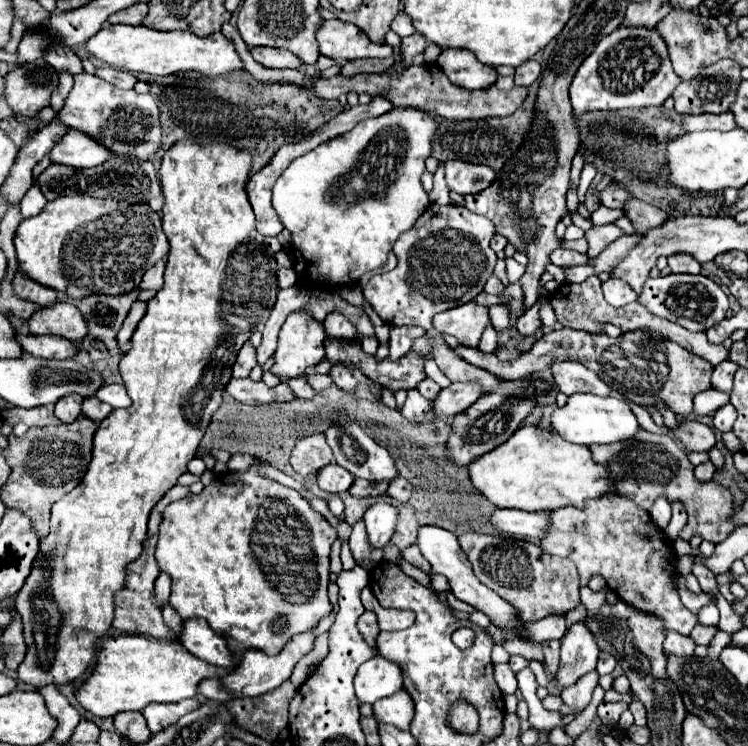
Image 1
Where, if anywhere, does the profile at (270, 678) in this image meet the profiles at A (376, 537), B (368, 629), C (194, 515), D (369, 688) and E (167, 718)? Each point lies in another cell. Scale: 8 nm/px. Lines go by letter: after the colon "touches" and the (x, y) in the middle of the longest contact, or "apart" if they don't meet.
A: apart
B: apart
C: touches (280, 650)
D: apart
E: apart

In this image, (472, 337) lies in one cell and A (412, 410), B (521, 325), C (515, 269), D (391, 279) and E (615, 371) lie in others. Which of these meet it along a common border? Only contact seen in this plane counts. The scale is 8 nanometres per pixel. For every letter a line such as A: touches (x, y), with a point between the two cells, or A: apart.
A: apart
B: apart
C: apart
D: touches (446, 310)
E: touches (468, 347)

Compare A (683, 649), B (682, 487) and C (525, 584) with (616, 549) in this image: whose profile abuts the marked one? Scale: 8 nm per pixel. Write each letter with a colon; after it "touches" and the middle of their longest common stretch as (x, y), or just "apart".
A: touches (678, 632)
B: touches (633, 501)
C: touches (563, 557)

